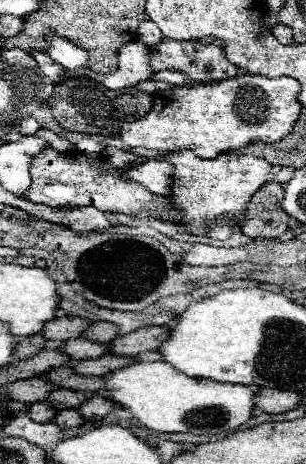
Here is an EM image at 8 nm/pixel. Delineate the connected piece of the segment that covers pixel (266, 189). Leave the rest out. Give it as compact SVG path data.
M264 184L246 208L242 234L250 238L280 238L288 224L288 214L280 208L282 198L284 190L280 184Z

